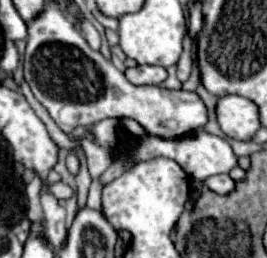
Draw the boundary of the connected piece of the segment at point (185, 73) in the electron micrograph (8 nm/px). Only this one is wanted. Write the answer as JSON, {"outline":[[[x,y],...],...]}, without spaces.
{"outline":[[[186,32],[186,36],[184,36],[184,52],[182,52],[180,60],[178,60],[178,80],[180,80],[180,82],[186,82],[188,76],[190,76],[190,66],[192,66],[190,44],[192,44],[192,40],[190,40],[190,36],[188,36],[188,32]]]}

